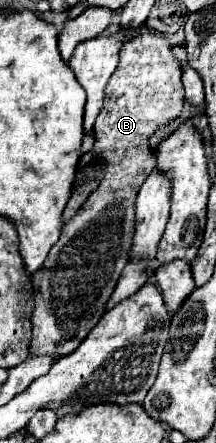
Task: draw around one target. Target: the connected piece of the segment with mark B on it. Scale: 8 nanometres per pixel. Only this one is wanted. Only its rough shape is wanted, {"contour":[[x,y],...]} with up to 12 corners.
{"contour":[[170,40],[128,42],[106,174],[32,274],[32,356],[82,344],[130,260],[150,138],[182,114]]}

